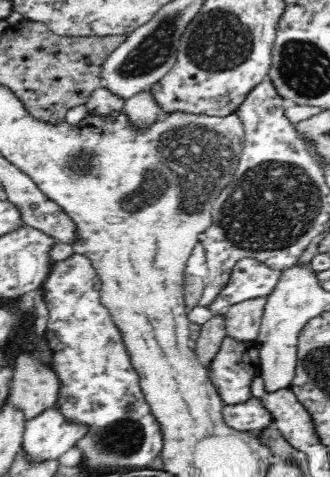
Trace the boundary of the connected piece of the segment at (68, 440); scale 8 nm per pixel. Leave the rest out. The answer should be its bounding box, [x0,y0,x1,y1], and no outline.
[21,406,88,461]

